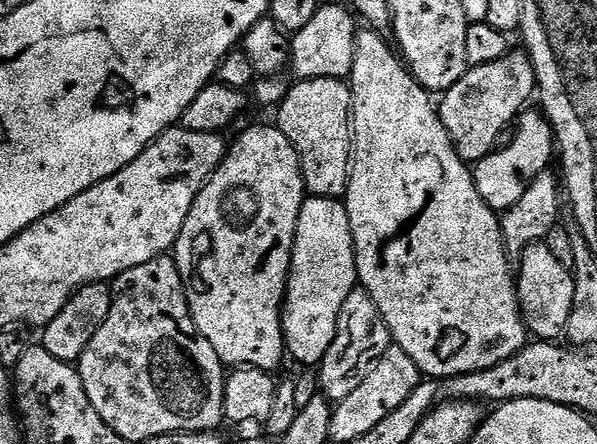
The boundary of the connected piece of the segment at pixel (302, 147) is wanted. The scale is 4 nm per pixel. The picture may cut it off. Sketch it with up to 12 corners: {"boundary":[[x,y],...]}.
{"boundary":[[296,81],[277,125],[308,195],[342,199],[353,161],[351,88]]}

